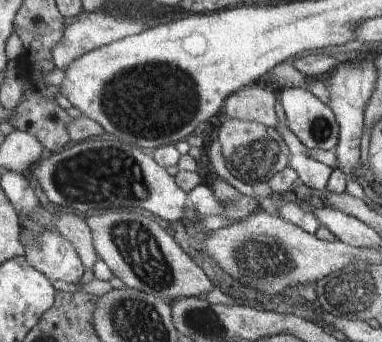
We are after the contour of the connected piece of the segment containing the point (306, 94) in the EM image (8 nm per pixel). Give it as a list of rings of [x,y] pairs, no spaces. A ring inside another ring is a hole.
[[[299,87],[283,90],[281,104],[287,115],[288,127],[308,149],[336,149],[341,135],[341,127],[334,110],[328,103],[322,103],[322,99],[318,99],[312,91]]]

